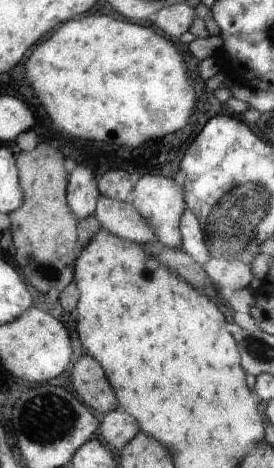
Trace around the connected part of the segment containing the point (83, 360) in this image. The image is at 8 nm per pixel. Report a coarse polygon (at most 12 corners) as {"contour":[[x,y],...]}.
{"contour":[[81,356],[71,382],[100,416],[117,410],[115,392],[95,358]]}

